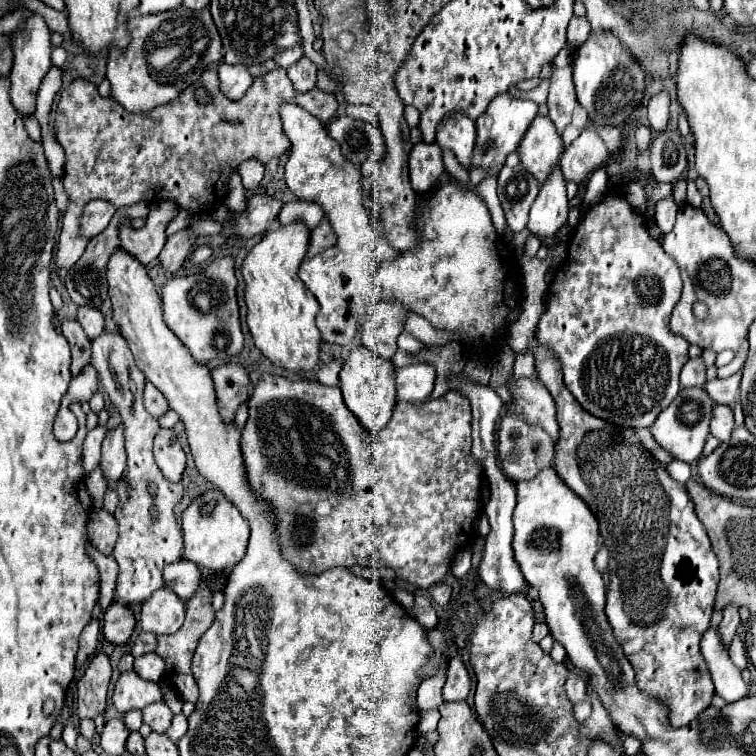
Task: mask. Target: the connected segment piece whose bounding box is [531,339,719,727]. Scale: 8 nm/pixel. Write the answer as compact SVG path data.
M531 341L535 353L537 375L549 389L557 403L557 421L561 427L559 443L555 445L555 469L559 477L571 487L595 513L603 543L611 551L609 559L609 587L605 615L613 627L617 643L623 647L625 657L635 667L635 685L639 691L655 697L667 707L671 727L689 725L699 713L711 705L715 687L699 651L699 641L709 629L717 583L719 565L711 549L705 527L695 517L693 503L685 485L669 477L665 467L643 449L635 429L615 427L579 407L573 395L563 385L563 375L551 353Z

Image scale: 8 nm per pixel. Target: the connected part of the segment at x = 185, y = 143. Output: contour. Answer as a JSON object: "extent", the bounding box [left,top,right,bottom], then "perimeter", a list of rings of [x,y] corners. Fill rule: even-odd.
{"extent":[55,67,337,269],"perimeter":[[[281,67],[257,77],[253,87],[247,91],[247,95],[241,101],[229,101],[219,91],[217,71],[207,69],[199,77],[199,81],[195,85],[189,85],[175,101],[159,105],[159,107],[155,107],[147,113],[139,113],[139,115],[133,111],[127,111],[113,97],[101,97],[97,93],[97,85],[93,85],[91,81],[75,79],[67,89],[61,91],[57,111],[55,111],[55,137],[67,153],[63,187],[69,197],[67,211],[63,213],[63,227],[61,227],[61,237],[59,237],[59,245],[57,245],[55,267],[71,269],[77,263],[77,259],[83,255],[87,243],[85,243],[85,239],[79,237],[79,213],[81,213],[83,205],[91,199],[107,199],[117,209],[135,205],[139,201],[157,203],[161,199],[173,199],[173,201],[177,201],[177,205],[181,209],[195,209],[199,213],[219,207],[221,199],[225,197],[227,179],[233,171],[237,171],[241,161],[259,159],[261,163],[267,163],[289,149],[289,139],[283,133],[281,119],[279,119],[281,101],[297,103],[299,107],[307,109],[311,115],[315,115],[323,123],[329,121],[337,111],[335,95],[325,93],[317,87],[307,93],[295,91],[287,77],[287,71]],[[199,85],[205,85],[205,89],[211,93],[213,101],[209,105],[199,105],[195,101],[193,91]]]}

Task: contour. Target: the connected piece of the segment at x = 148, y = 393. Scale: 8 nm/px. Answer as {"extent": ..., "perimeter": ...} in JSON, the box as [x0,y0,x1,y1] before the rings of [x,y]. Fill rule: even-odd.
{"extent":[143,381,169,419],"perimeter":[[[147,381],[147,385],[145,385],[145,399],[143,399],[143,405],[145,405],[147,413],[153,415],[153,417],[157,417],[157,419],[163,417],[163,415],[169,411],[169,405],[167,405],[163,393],[161,393],[151,381]]]}

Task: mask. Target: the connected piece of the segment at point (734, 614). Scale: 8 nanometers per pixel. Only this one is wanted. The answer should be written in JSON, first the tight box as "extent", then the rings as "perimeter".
{"extent":[719,607,739,645],"perimeter":[[[723,607],[723,621],[721,621],[721,625],[719,625],[719,633],[721,633],[721,637],[723,637],[723,641],[725,641],[725,645],[729,645],[731,643],[731,639],[735,637],[735,631],[737,631],[737,625],[739,625],[739,611],[737,611],[737,607]]]}

